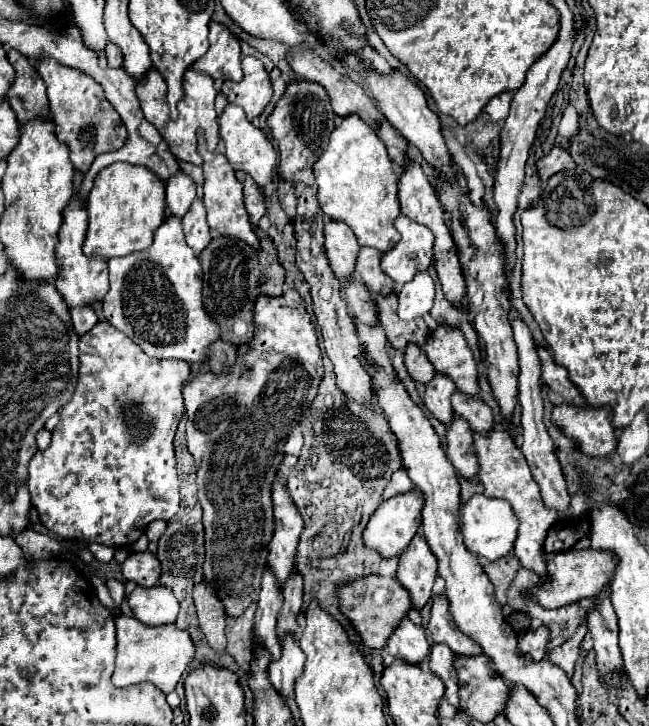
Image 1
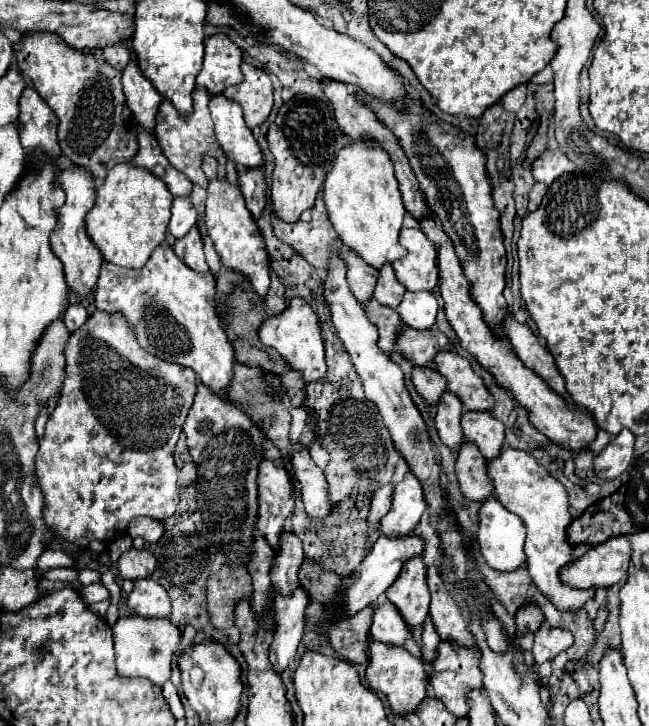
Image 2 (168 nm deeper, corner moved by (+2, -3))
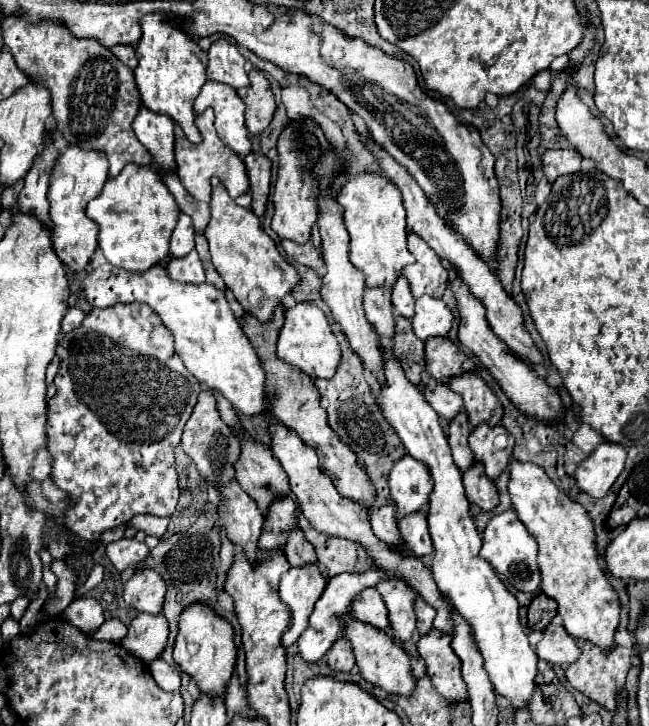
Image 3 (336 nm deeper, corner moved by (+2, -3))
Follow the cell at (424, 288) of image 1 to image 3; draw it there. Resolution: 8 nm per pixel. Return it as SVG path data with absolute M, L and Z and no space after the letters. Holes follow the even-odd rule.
M422 295L416 299L416 309L412 317L412 329L418 339L426 341L430 337L444 337L452 327L452 311L442 299Z

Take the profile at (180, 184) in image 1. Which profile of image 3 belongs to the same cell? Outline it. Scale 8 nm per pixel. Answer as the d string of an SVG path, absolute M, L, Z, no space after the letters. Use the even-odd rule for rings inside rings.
M180 213L176 229L172 231L172 241L170 241L170 253L174 257L182 257L194 249L194 231L192 231L192 219L188 215Z

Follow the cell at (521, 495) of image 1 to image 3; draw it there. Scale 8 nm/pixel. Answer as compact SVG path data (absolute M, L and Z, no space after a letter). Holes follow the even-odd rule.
M512 459L508 463L508 493L512 499L512 507L518 515L518 519L526 525L526 529L532 533L532 537L538 543L538 571L542 575L542 593L556 599L558 603L558 615L564 619L566 631L576 639L588 639L596 643L602 649L610 649L614 645L614 631L618 627L620 617L620 603L614 587L608 583L594 549L594 527L586 513L586 509L580 503L574 503L568 499L554 483L548 479L542 467L536 467L534 463L520 463Z

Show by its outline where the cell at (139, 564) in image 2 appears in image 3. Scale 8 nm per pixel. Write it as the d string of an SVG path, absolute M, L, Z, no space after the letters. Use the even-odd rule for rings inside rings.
M120 539L120 541L108 543L106 547L106 555L118 573L122 573L128 567L136 569L140 563L144 563L148 553L150 549L146 547L146 543L140 543L136 539Z

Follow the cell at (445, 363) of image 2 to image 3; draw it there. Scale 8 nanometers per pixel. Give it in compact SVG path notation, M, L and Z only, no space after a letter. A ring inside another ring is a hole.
M468 371L464 375L458 375L456 379L450 379L448 387L462 395L464 409L468 413L472 427L480 423L488 423L494 427L500 423L504 409L498 397L492 393L492 389L486 385L486 381L480 375Z

